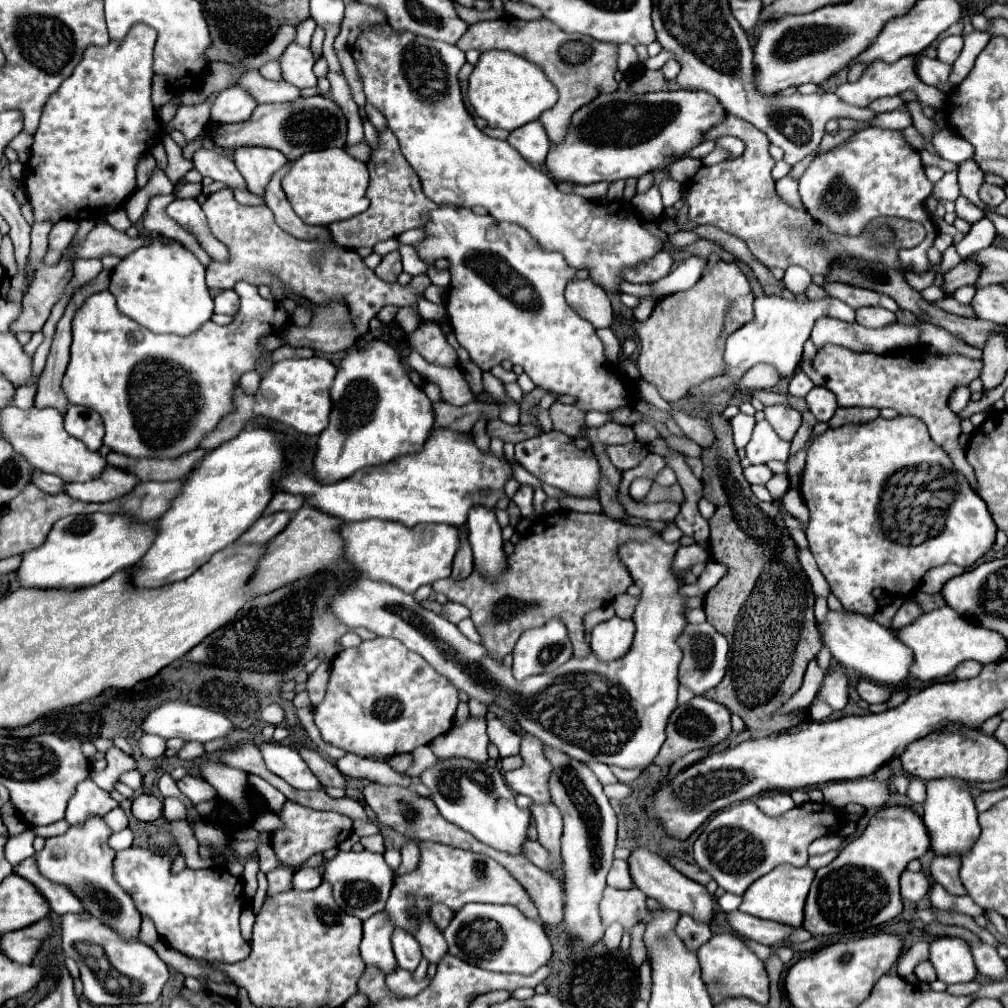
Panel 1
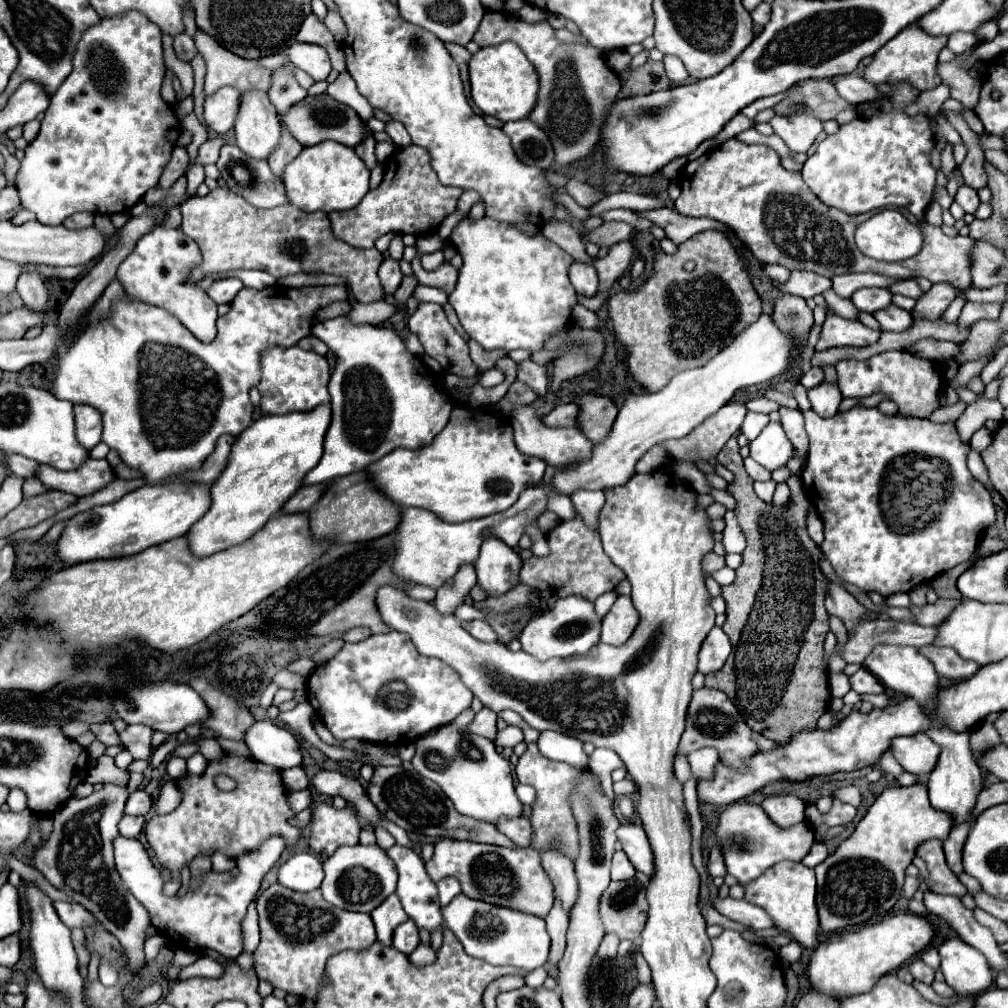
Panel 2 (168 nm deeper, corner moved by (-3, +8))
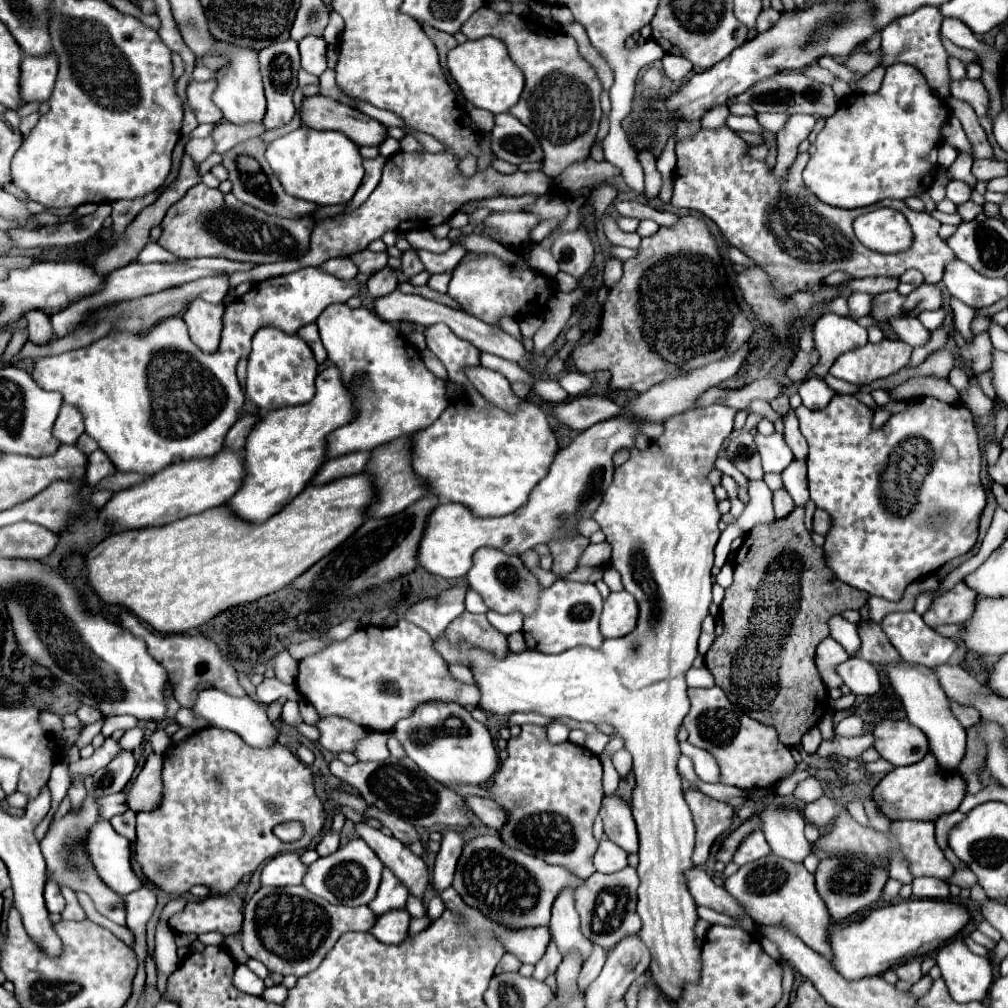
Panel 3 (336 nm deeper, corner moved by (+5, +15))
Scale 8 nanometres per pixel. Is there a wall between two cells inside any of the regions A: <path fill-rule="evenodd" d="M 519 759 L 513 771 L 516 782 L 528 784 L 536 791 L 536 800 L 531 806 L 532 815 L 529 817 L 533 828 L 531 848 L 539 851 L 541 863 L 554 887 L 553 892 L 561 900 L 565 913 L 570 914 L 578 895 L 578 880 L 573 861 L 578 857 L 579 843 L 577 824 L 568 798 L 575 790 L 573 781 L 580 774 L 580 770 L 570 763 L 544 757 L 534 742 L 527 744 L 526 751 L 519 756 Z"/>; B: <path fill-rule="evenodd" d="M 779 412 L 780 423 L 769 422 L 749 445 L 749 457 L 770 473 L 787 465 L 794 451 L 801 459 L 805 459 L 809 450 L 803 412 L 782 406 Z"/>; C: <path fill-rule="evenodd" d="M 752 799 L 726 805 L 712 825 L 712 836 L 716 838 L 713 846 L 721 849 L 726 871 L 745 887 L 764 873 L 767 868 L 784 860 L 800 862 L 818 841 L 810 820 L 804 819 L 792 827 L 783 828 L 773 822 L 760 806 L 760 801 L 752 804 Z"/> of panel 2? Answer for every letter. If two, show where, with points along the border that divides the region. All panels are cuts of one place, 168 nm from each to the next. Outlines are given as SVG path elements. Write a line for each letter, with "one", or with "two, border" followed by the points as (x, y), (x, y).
A: two, border (539, 851), (545, 848), (554, 848), (561, 851), (572, 861)
B: two, border (779, 423), (787, 437), (794, 450)
C: one

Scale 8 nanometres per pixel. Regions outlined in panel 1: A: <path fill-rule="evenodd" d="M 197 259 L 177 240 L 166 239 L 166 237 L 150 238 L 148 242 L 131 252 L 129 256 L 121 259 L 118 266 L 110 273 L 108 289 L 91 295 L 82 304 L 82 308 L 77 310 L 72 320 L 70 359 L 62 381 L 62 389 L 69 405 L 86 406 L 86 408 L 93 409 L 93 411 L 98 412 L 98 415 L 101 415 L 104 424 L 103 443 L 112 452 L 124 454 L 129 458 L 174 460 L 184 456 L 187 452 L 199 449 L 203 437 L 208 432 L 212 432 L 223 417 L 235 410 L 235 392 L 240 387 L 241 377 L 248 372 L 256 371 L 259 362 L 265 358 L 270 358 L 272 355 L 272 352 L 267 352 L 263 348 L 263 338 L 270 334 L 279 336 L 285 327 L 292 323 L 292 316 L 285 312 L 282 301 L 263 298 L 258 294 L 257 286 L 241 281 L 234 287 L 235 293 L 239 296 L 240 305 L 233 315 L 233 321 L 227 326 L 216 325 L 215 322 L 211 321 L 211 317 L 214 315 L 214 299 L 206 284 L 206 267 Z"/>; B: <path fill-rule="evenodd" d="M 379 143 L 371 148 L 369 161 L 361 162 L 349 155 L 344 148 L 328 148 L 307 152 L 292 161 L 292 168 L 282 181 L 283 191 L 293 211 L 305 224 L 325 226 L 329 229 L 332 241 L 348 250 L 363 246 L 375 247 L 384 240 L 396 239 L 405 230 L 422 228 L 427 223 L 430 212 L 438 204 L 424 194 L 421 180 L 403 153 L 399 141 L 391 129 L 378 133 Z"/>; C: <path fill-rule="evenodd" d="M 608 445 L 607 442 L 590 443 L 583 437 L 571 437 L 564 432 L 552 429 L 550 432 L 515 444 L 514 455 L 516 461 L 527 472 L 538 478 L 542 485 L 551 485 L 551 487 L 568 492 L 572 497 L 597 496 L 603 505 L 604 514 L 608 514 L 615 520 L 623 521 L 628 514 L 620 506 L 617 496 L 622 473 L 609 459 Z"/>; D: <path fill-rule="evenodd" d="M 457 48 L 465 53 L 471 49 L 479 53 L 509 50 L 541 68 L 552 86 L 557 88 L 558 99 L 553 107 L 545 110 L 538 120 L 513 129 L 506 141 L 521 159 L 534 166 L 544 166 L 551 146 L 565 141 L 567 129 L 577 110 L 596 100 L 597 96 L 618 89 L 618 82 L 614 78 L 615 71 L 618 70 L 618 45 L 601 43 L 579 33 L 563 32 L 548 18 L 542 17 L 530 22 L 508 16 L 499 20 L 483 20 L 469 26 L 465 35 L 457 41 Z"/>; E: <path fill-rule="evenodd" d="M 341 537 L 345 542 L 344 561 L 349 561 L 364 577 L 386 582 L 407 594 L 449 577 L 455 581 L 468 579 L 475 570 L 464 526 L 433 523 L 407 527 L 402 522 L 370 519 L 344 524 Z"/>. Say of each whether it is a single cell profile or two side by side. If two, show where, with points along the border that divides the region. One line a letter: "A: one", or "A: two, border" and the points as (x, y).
A: two, border (108, 289), (115, 299), (116, 306), (150, 331), (190, 335), (208, 320), (210, 321)
B: two, border (366, 163), (369, 182), (365, 194), (369, 200), (368, 205), (360, 213), (325, 226)
C: two, border (591, 443), (590, 445), (599, 469), (597, 495)
D: two, border (538, 120), (546, 133), (551, 145)
E: two, border (459, 527), (463, 534), (460, 547), (452, 561), (450, 576)

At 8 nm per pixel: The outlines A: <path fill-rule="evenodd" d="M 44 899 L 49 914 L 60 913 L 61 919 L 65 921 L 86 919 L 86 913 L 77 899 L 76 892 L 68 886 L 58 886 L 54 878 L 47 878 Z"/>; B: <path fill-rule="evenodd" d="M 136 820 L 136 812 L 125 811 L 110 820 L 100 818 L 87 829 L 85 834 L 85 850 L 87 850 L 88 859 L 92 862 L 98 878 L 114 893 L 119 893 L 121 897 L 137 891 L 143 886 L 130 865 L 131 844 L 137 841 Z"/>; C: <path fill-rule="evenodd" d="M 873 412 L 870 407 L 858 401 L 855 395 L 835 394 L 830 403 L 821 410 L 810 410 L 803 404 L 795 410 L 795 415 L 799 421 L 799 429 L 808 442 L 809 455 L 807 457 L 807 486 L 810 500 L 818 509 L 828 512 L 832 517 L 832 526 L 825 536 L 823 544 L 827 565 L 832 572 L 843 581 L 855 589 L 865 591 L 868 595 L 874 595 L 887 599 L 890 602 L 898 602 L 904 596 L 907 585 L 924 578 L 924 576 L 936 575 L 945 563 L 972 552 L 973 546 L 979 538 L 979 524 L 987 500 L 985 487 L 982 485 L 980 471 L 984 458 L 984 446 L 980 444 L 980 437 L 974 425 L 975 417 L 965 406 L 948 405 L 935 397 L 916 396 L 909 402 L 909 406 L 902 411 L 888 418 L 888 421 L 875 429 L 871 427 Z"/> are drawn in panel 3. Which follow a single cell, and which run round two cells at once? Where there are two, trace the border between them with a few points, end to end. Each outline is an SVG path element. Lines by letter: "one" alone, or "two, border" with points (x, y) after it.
A: two, border (61, 886), (59, 892), (65, 900), (61, 913)
B: two, border (109, 820), (111, 826), (123, 835), (130, 844)
C: one

